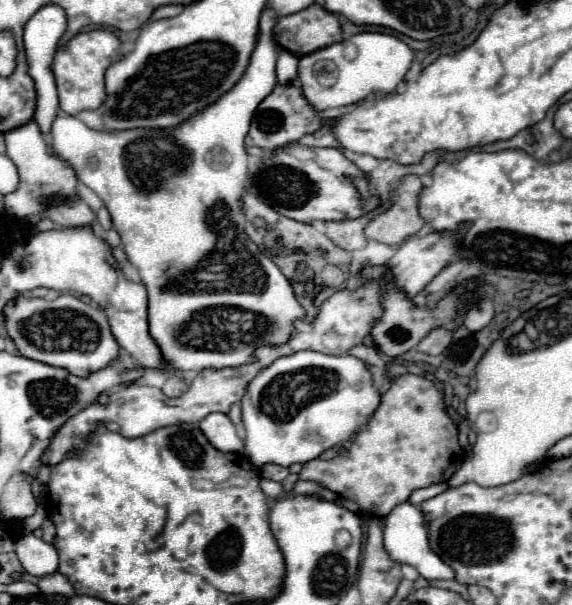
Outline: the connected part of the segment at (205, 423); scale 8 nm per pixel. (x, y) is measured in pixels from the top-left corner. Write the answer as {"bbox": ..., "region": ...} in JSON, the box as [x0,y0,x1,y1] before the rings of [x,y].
{"bbox":[198,414,244,452],"region":[[[210,414],[200,420],[198,428],[208,438],[208,442],[220,452],[242,452],[244,448],[244,442],[236,436],[236,428],[226,414]]]}

